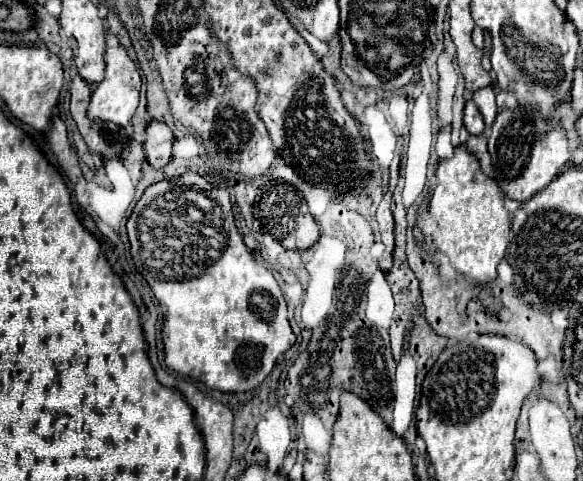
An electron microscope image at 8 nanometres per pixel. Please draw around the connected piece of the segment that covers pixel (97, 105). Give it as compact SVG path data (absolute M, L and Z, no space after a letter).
M122 46L106 50L104 64L106 64L104 80L92 90L92 100L88 106L88 118L90 120L102 120L102 122L114 122L114 124L124 128L130 124L130 118L136 112L142 80L140 80L140 74L138 74L134 62L128 58L128 54Z

